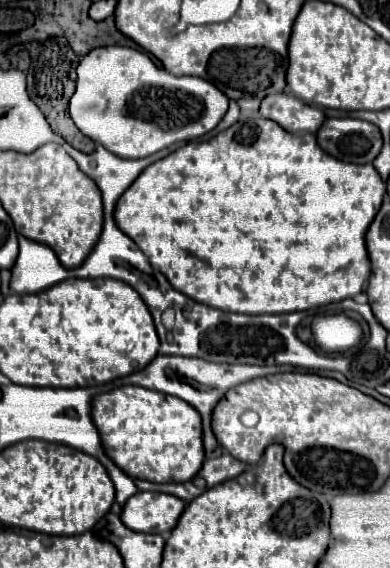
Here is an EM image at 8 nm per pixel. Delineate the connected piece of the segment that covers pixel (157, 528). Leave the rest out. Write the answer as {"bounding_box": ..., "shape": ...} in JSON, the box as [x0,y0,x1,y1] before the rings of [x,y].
{"bounding_box":[122,492,186,534],"shape":[[[136,492],[122,510],[122,522],[136,532],[168,534],[174,530],[186,502],[162,492]]]}

